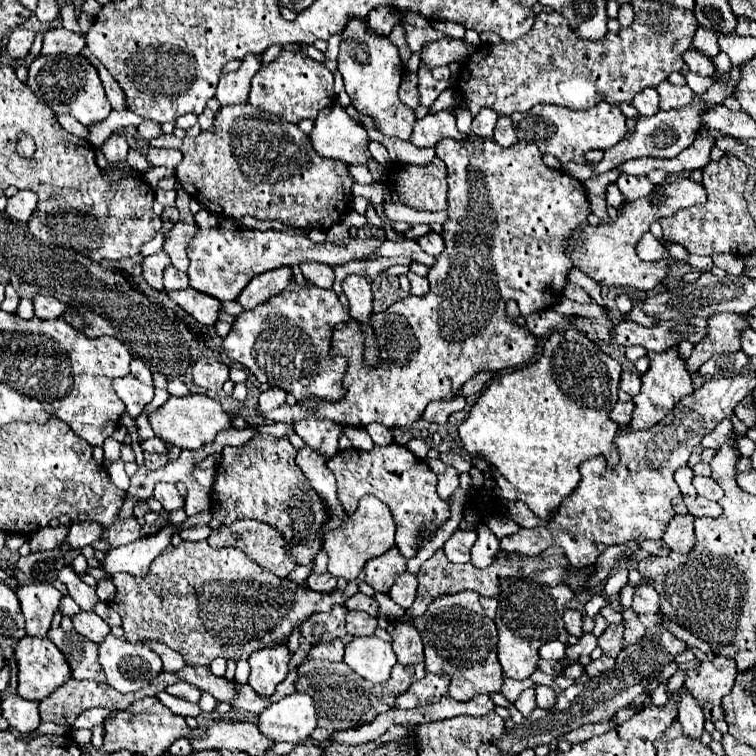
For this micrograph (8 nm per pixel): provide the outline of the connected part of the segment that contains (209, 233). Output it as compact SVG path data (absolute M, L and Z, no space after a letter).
M200 229L198 235L190 241L190 247L186 253L190 255L190 267L188 267L188 277L190 277L190 287L196 291L202 291L222 303L234 301L240 291L246 287L246 283L270 269L278 267L290 267L290 265L300 265L304 261L318 261L326 265L344 265L354 259L366 259L370 253L376 253L384 239L380 237L352 237L348 245L332 245L328 241L324 243L314 243L306 235L298 233L288 233L288 231L256 231L256 229Z

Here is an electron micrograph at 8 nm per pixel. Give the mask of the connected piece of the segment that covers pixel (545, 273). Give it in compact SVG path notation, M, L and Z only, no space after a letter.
M442 139L436 145L436 155L448 167L448 221L442 225L446 249L430 267L430 291L424 297L410 295L372 317L382 351L382 367L364 363L364 337L356 321L350 321L348 325L338 327L332 337L332 351L350 359L344 377L344 399L336 403L308 401L306 405L282 405L270 413L260 413L266 419L290 425L312 413L352 427L366 427L374 421L386 427L410 427L420 419L430 401L456 397L462 385L476 373L510 369L528 363L536 353L536 337L506 315L506 301L514 299L522 315L530 315L550 309L562 299L562 289L568 281L568 271L572 269L572 261L566 253L566 235L576 227L586 225L590 213L584 185L562 169L546 167L538 147L528 141L518 141L514 147L500 147L494 139L472 139L472 143Z

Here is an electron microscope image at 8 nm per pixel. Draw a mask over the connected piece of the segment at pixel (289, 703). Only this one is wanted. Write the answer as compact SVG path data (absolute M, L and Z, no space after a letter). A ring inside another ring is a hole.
M292 693L260 713L258 729L262 735L276 741L302 743L316 729L316 721L314 699L306 693Z

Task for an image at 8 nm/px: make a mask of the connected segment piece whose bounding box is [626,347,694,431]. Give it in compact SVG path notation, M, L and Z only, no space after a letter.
M670 349L666 353L648 353L650 357L650 369L642 375L642 391L634 397L634 415L630 419L630 423L626 425L630 431L642 431L642 429L650 429L654 427L664 415L668 415L674 405L690 395L692 389L692 381L690 381L690 373L686 371L686 361L678 357L678 349Z

